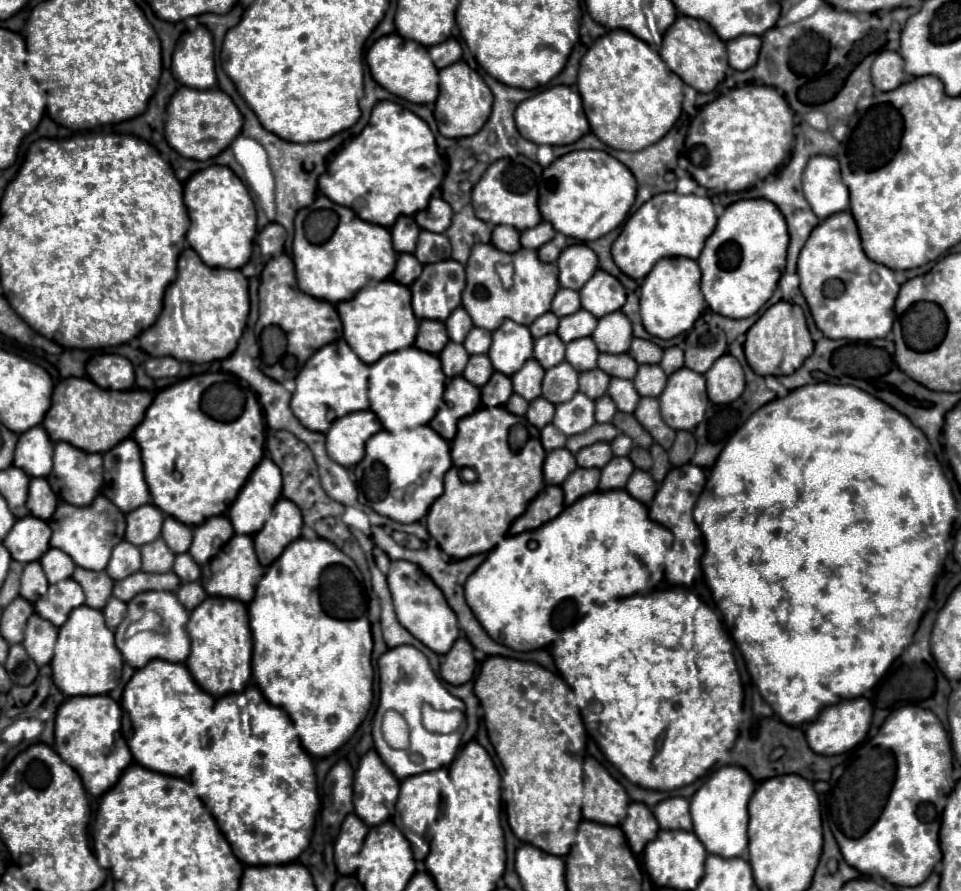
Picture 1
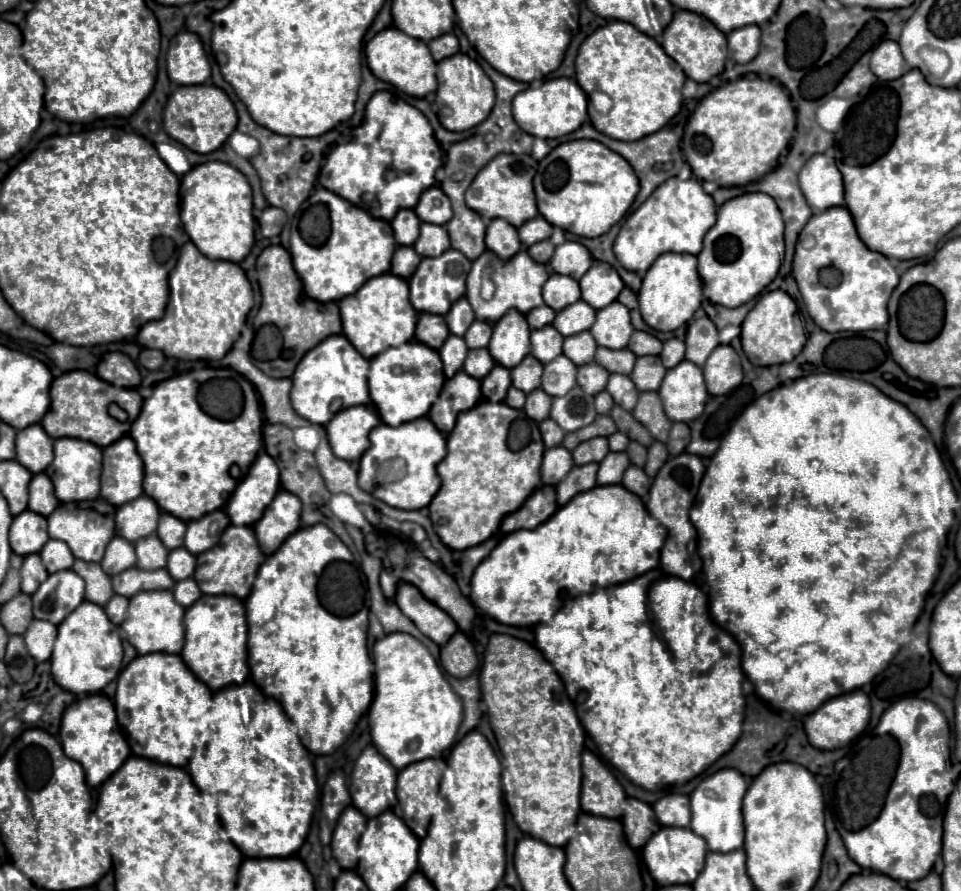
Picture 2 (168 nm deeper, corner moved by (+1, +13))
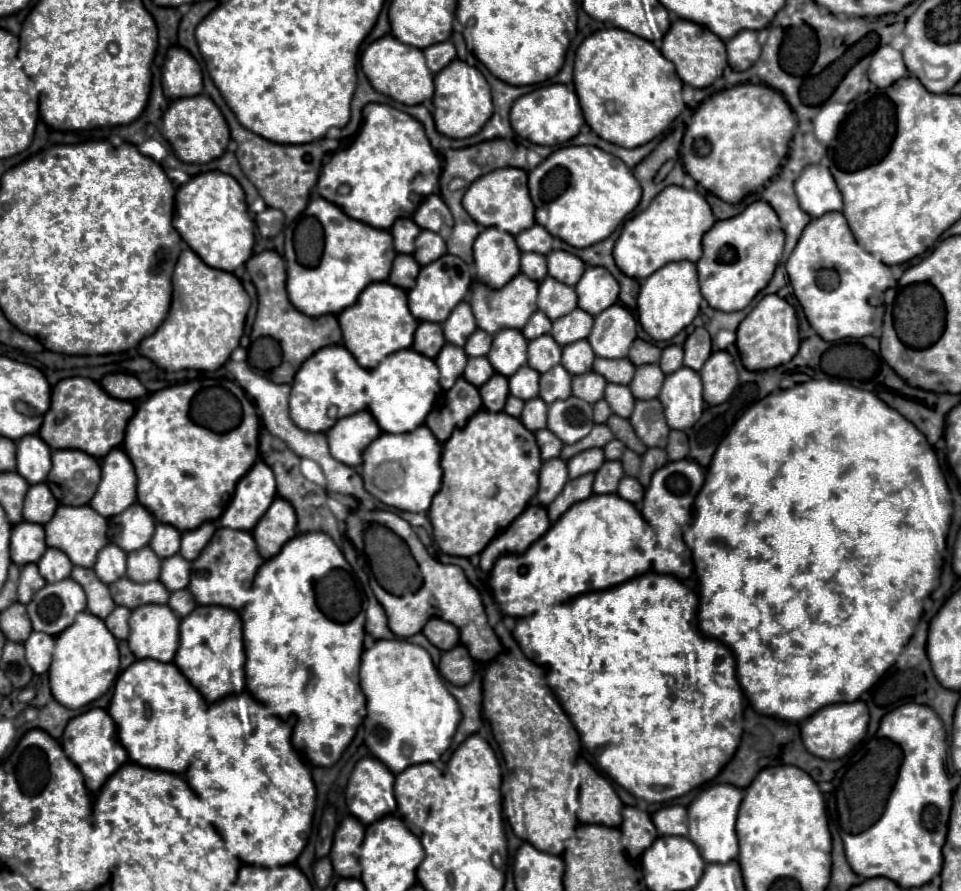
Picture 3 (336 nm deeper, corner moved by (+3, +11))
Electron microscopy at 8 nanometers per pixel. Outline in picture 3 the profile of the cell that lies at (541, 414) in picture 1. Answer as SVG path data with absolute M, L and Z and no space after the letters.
M540 397L528 399L524 403L520 421L524 423L524 427L530 427L530 431L538 431L538 429L546 427L546 411L548 411L548 405Z

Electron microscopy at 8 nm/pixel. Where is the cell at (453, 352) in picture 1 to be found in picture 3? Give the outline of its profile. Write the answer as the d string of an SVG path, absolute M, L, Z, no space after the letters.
M446 343L442 347L438 357L434 359L438 363L438 369L440 369L442 389L448 391L454 385L454 381L458 377L462 377L462 371L466 367L466 359L468 359L468 355L462 351L462 347L452 345L452 343Z

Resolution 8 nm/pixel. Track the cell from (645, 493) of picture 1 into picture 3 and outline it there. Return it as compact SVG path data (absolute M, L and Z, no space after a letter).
M622 477L620 485L618 485L618 495L622 495L622 499L638 505L644 499L644 487L638 483L636 477Z

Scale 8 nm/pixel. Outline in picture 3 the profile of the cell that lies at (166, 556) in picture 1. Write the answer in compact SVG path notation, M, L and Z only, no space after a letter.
M146 545L138 551L128 553L128 571L126 577L134 579L138 583L146 583L150 579L158 579L160 575L160 559L154 555L154 551Z

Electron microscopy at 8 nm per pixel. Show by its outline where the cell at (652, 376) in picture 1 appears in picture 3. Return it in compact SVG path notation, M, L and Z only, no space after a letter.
M658 365L636 367L636 375L630 383L630 389L636 399L654 399L660 393L664 383L664 373Z

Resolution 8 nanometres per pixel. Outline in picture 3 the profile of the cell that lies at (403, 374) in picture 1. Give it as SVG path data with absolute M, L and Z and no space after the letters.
M400 349L400 351L392 353L392 355L388 355L376 369L372 369L372 371L366 369L366 371L368 371L368 374L370 372L368 385L366 385L368 377L364 381L366 409L368 408L368 411L374 415L374 419L378 419L378 425L382 427L382 431L386 431L386 433L406 433L406 431L412 431L414 427L418 427L418 425L422 425L426 421L426 415L434 409L437 395L440 393L438 367L430 357L426 357L426 355L422 355L422 353L414 351L414 349Z

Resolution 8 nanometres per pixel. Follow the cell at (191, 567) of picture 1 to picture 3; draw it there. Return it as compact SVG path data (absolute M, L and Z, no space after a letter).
M180 553L172 555L170 559L164 559L160 579L162 579L162 583L166 583L168 591L178 591L182 587L188 587L190 561L186 561Z

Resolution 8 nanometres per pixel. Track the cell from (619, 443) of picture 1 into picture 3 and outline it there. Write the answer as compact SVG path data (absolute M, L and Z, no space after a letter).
M612 439L606 447L604 447L604 455L606 455L606 459L620 459L622 457L622 453L624 453L624 443L622 441L618 441L618 439Z

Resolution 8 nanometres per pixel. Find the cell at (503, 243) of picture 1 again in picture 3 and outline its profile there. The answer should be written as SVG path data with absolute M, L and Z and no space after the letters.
M498 227L480 231L474 243L476 279L498 289L520 273L520 251L514 237Z

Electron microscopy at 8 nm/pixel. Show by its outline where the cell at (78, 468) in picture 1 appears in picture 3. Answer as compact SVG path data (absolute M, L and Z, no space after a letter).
M56 449L46 479L60 505L88 505L98 489L100 465L92 455L78 449Z

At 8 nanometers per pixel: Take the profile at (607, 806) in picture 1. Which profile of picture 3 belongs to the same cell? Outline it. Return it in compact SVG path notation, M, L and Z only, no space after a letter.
M586 767L580 783L580 823L598 823L606 827L620 827L622 801L606 777L596 769Z

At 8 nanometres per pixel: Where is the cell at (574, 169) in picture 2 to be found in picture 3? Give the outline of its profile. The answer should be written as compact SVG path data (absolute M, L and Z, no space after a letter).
M570 145L554 151L550 157L546 157L532 173L528 173L528 187L530 197L536 205L536 223L542 223L550 235L560 237L572 247L590 247L602 239L606 239L624 219L630 215L636 205L640 203L642 189L636 177L632 175L632 169L626 167L626 163L594 145Z

